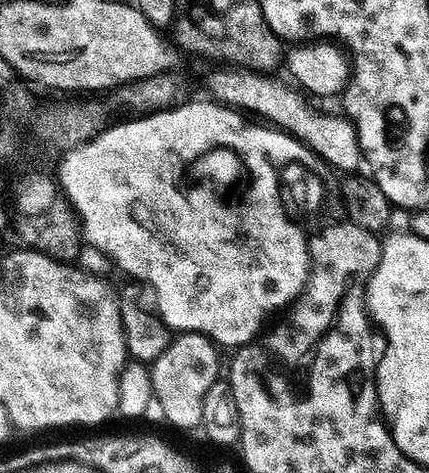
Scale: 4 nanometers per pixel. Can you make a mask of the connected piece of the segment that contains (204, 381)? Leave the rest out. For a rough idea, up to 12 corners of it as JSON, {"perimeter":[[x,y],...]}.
{"perimeter":[[180,332],[152,361],[152,396],[170,425],[200,426],[222,374],[216,343]]}

